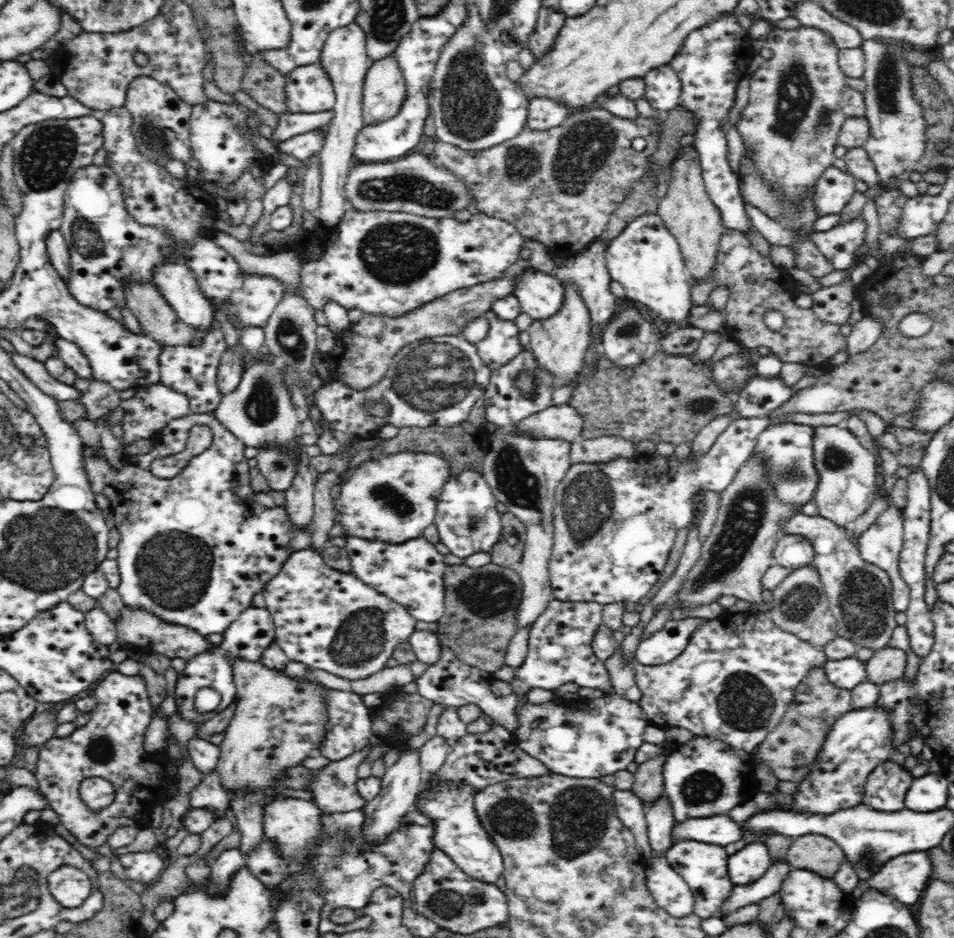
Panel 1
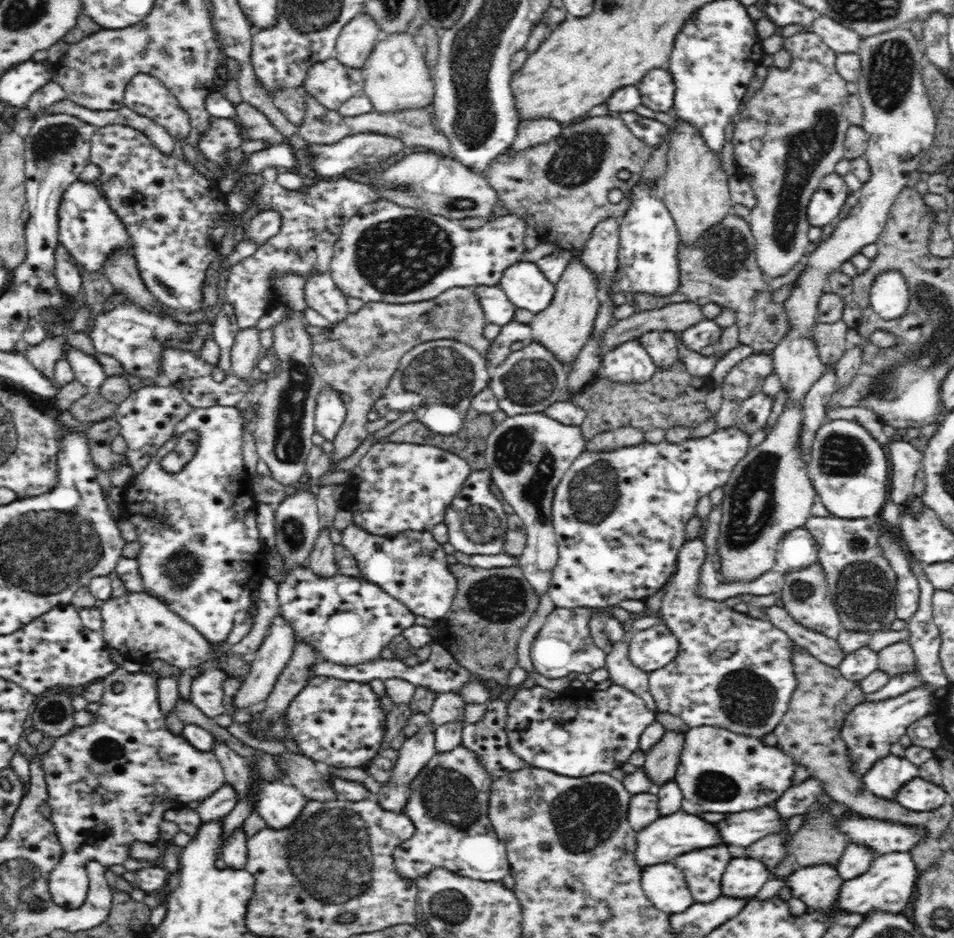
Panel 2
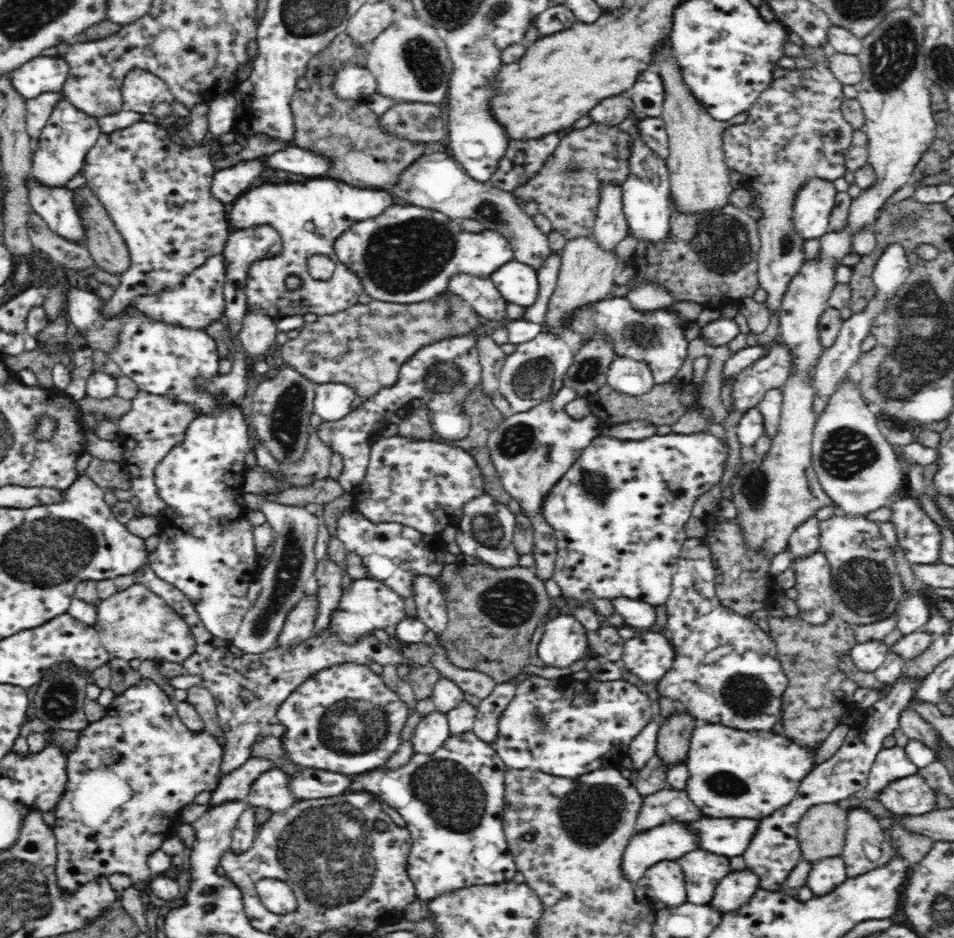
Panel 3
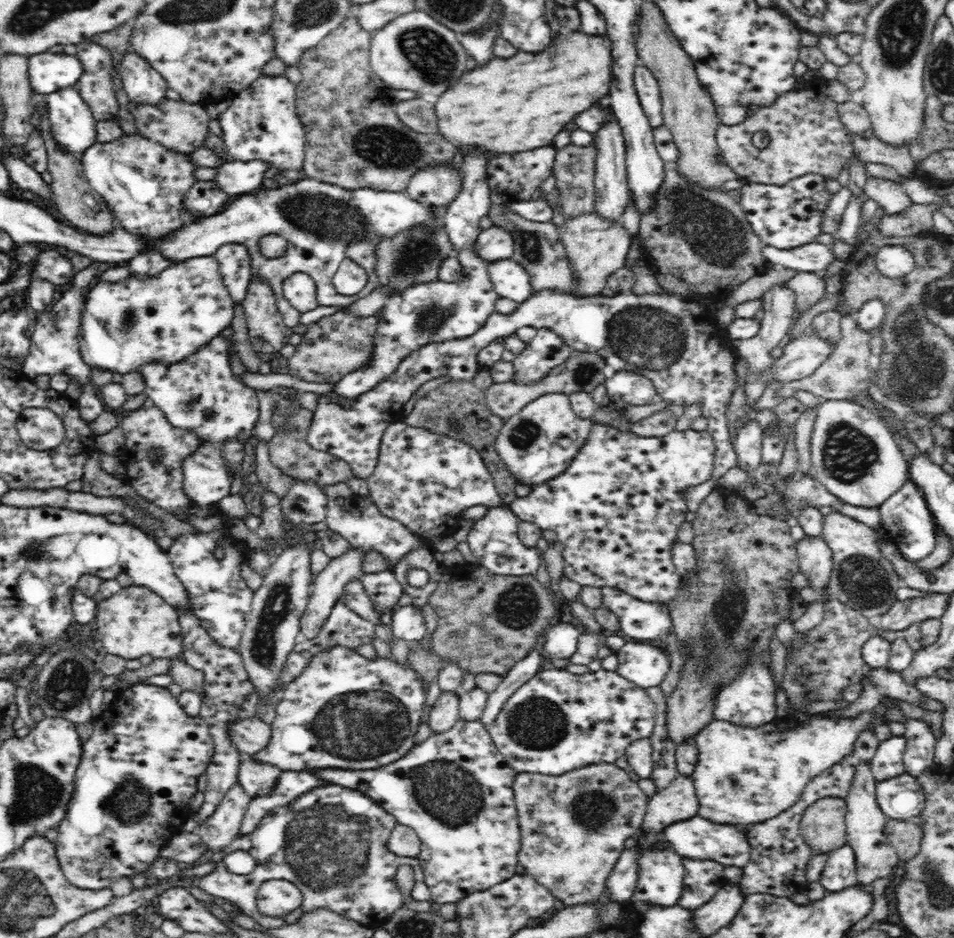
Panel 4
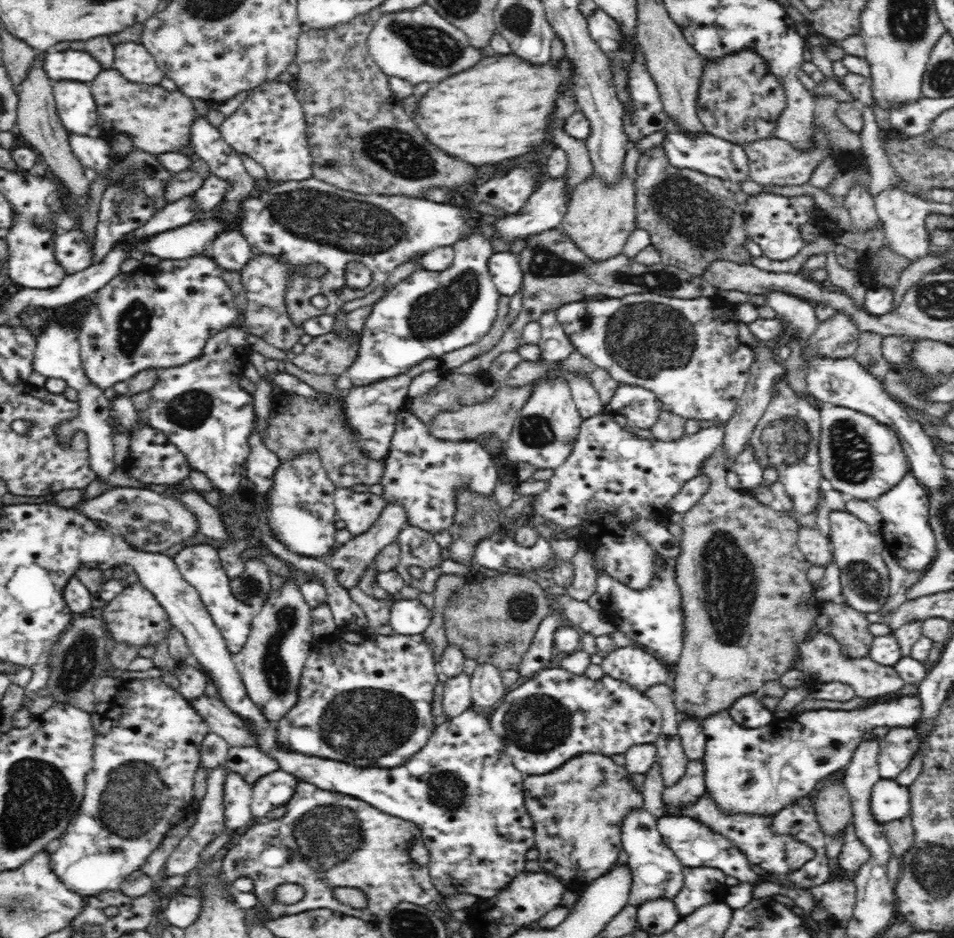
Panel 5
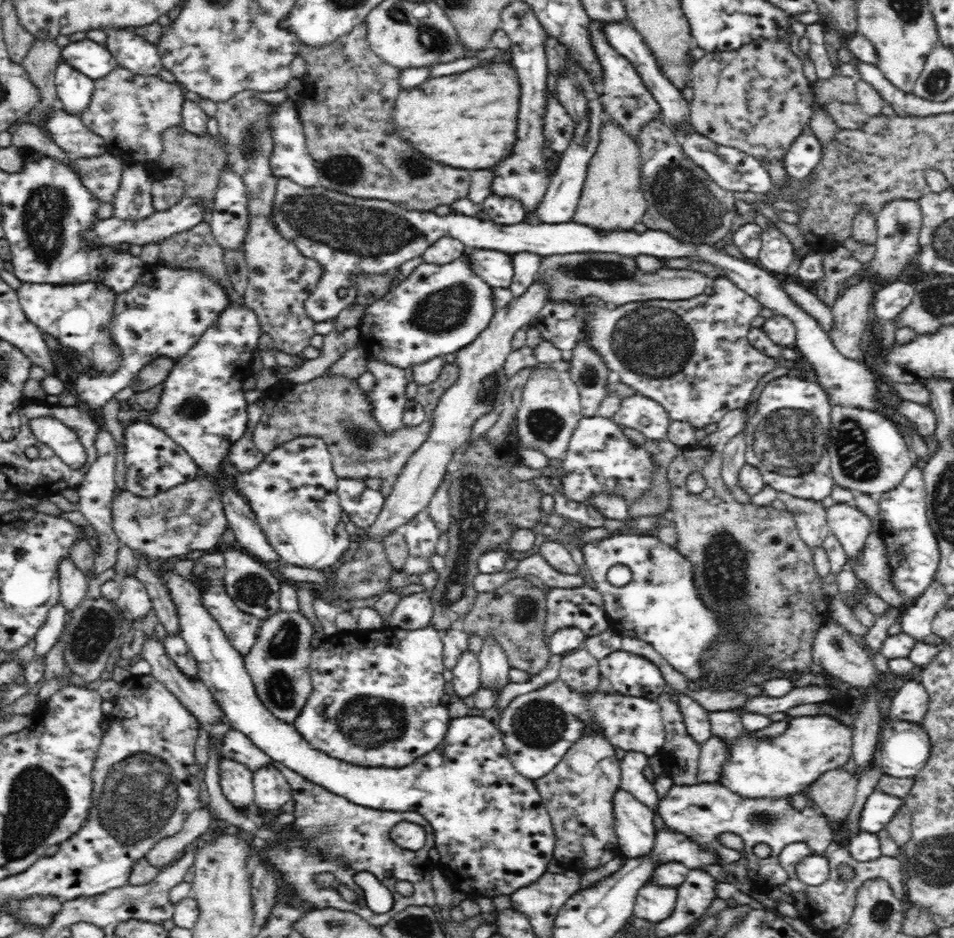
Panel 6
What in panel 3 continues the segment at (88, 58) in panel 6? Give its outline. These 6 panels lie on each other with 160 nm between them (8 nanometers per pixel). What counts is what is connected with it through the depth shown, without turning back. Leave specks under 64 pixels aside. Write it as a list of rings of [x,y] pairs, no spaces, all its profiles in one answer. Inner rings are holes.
[[[40,55],[11,72],[12,86],[26,99],[43,92],[60,92],[70,67],[64,56]]]

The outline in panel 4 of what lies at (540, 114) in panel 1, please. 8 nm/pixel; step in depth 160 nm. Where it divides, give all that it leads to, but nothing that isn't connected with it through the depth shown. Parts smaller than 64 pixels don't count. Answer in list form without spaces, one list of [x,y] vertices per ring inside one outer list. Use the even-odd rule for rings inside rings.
[[[554,144],[541,146],[526,152],[514,154],[494,154],[486,164],[486,182],[490,187],[490,200],[494,204],[514,204],[531,200],[536,188],[551,175],[557,149]]]

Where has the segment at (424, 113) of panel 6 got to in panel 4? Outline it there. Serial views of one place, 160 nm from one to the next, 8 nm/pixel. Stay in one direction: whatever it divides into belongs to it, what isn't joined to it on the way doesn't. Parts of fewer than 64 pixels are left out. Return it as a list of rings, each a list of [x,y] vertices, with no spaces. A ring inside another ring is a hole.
[[[580,30],[566,31],[558,33],[557,37],[553,37],[550,44],[542,50],[542,52],[530,53],[524,51],[518,51],[512,58],[494,58],[490,60],[482,68],[476,68],[476,70],[468,70],[466,76],[460,76],[460,80],[448,88],[440,98],[438,102],[435,102],[436,116],[438,116],[438,128],[442,132],[442,136],[446,140],[450,140],[452,144],[460,146],[460,148],[470,148],[470,146],[482,146],[484,151],[488,152],[491,156],[494,154],[514,154],[515,152],[526,152],[527,150],[534,150],[541,146],[552,145],[554,136],[562,130],[562,128],[578,116],[581,112],[592,108],[596,105],[598,100],[605,100],[610,90],[610,78],[612,77],[612,41],[608,38],[608,35],[592,36],[590,34],[582,33]]]

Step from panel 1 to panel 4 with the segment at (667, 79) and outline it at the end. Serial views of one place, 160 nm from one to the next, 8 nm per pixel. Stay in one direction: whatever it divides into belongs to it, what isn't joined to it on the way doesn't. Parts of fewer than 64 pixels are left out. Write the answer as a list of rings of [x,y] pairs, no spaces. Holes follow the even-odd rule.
[[[639,64],[634,68],[633,81],[637,97],[650,125],[652,128],[661,127],[663,125],[661,92],[656,77],[648,68]]]

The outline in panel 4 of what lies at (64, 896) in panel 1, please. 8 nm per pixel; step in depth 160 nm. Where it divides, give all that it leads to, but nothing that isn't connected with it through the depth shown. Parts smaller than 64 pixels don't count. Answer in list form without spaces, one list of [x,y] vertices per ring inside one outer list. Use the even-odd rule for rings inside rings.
[[[138,683],[120,690],[112,701],[114,706],[113,721],[107,721],[106,718],[98,720],[89,740],[82,744],[82,760],[78,766],[75,778],[74,795],[70,799],[70,806],[66,812],[66,818],[62,820],[60,826],[56,829],[58,838],[55,843],[55,853],[59,862],[61,871],[66,881],[80,889],[104,890],[111,888],[112,884],[121,877],[133,878],[140,872],[146,872],[150,864],[160,856],[161,848],[174,836],[180,833],[180,830],[174,830],[182,822],[174,822],[174,814],[154,814],[154,812],[184,812],[189,810],[190,799],[197,794],[198,778],[205,775],[206,770],[214,755],[214,742],[208,728],[208,723],[200,716],[188,716],[182,705],[178,702],[176,696],[166,687],[162,688],[152,684]]]

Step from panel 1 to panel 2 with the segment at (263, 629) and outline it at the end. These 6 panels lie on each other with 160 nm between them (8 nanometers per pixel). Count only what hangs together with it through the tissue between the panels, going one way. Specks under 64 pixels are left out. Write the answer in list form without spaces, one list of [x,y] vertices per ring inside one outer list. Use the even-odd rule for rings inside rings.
[[[192,668],[191,672],[193,679],[189,701],[210,718],[225,714],[222,686],[227,673],[218,668],[210,668],[206,672]]]

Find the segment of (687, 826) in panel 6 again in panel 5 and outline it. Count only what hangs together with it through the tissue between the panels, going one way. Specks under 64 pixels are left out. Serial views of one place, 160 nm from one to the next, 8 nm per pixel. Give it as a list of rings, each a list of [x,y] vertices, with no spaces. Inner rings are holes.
[[[707,793],[702,794],[698,800],[695,800],[688,807],[666,809],[666,812],[669,812],[669,816],[676,816],[678,818],[688,816],[690,819],[704,824],[710,831],[726,837],[738,849],[742,850],[742,854],[748,857],[750,864],[757,864],[763,872],[768,874],[776,874],[777,876],[788,874],[790,871],[804,866],[815,855],[815,850],[810,848],[810,845],[796,840],[791,834],[773,834],[773,828],[771,827],[774,824],[774,815],[730,815],[730,813],[724,813]]]

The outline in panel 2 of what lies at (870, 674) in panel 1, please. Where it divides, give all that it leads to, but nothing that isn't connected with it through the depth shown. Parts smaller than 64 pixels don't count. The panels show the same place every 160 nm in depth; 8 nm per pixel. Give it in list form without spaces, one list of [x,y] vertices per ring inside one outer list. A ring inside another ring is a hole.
[[[908,640],[886,646],[877,655],[877,669],[887,672],[891,677],[904,672],[914,672],[916,657]]]

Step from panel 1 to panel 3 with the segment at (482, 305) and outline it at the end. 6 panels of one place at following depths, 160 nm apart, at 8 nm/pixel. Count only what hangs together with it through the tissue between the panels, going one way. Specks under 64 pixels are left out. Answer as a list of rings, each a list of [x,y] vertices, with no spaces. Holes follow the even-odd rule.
[[[448,291],[444,298],[412,304],[398,304],[372,299],[369,304],[358,303],[334,315],[320,316],[312,324],[305,323],[297,338],[289,339],[286,344],[280,347],[280,355],[282,355],[285,365],[294,367],[294,370],[304,375],[312,383],[318,385],[326,383],[347,384],[355,389],[359,397],[368,401],[375,396],[378,390],[382,390],[398,380],[399,368],[409,359],[409,356],[418,352],[420,348],[435,344],[436,341],[442,341],[448,337],[474,333],[474,335],[478,335],[476,349],[478,349],[478,364],[482,365],[482,390],[486,397],[492,399],[494,392],[499,390],[499,374],[507,355],[502,351],[500,345],[493,342],[491,336],[485,334],[483,322],[484,319],[480,318],[470,305],[451,291]]]

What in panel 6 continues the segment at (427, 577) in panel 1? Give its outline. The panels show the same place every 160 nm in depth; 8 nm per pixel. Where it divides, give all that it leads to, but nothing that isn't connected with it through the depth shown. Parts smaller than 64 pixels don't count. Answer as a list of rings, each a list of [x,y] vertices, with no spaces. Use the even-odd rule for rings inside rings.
[[[340,477],[337,480],[337,495],[343,511],[359,532],[369,528],[385,503],[385,497],[379,490],[366,487],[364,479],[356,477]]]

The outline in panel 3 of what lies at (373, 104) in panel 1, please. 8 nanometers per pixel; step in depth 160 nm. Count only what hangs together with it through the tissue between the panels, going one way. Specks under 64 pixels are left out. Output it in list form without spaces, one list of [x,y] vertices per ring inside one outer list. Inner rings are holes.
[[[404,16],[399,21],[384,29],[367,48],[366,68],[377,82],[377,92],[396,102],[422,102],[442,105],[449,87],[450,73],[454,65],[445,43],[444,33],[426,25],[418,16]]]

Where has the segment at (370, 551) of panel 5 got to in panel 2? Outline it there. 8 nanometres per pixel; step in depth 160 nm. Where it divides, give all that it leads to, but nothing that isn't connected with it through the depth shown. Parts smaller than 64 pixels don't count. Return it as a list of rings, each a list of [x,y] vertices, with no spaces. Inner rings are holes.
[[[278,615],[271,620],[265,639],[259,646],[253,656],[250,657],[250,670],[247,677],[242,682],[238,692],[233,696],[232,706],[235,710],[249,708],[266,700],[268,695],[273,691],[273,686],[277,681],[278,675],[284,670],[284,667],[290,662],[298,639],[295,638],[295,632],[286,622],[283,616]]]

